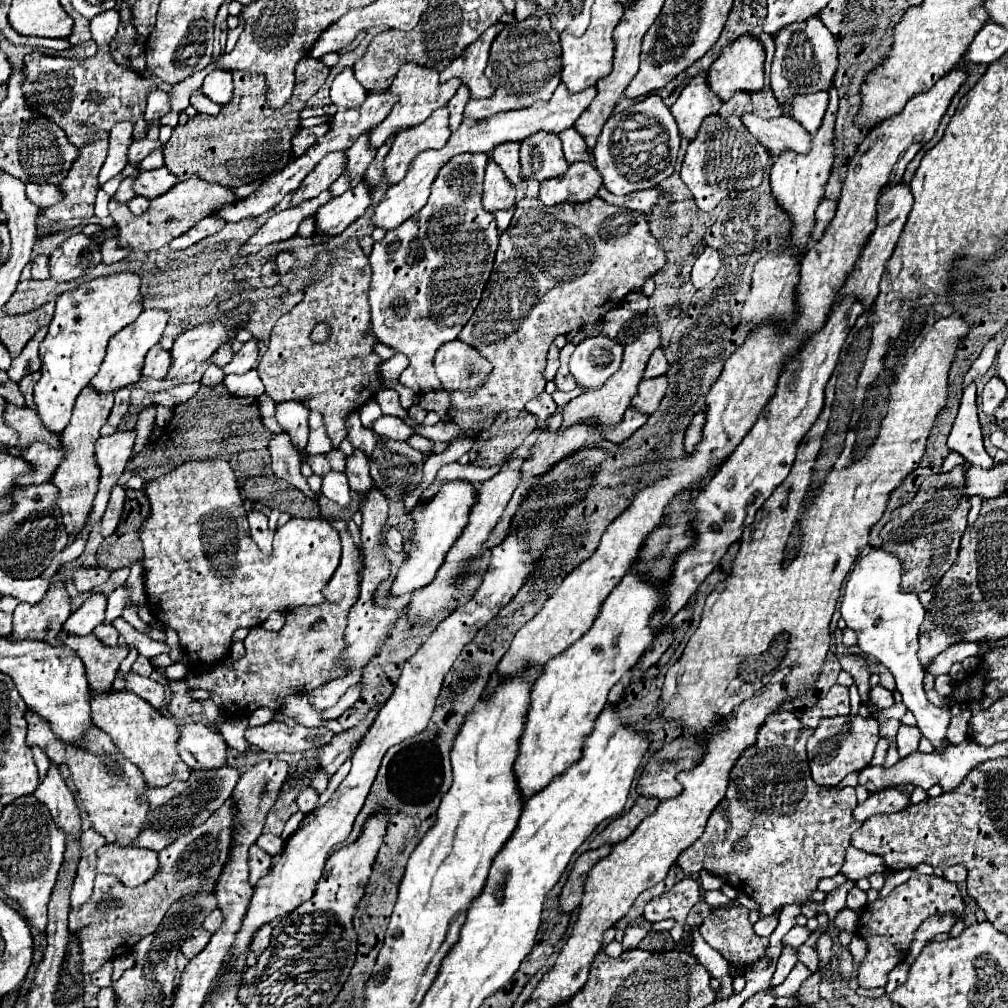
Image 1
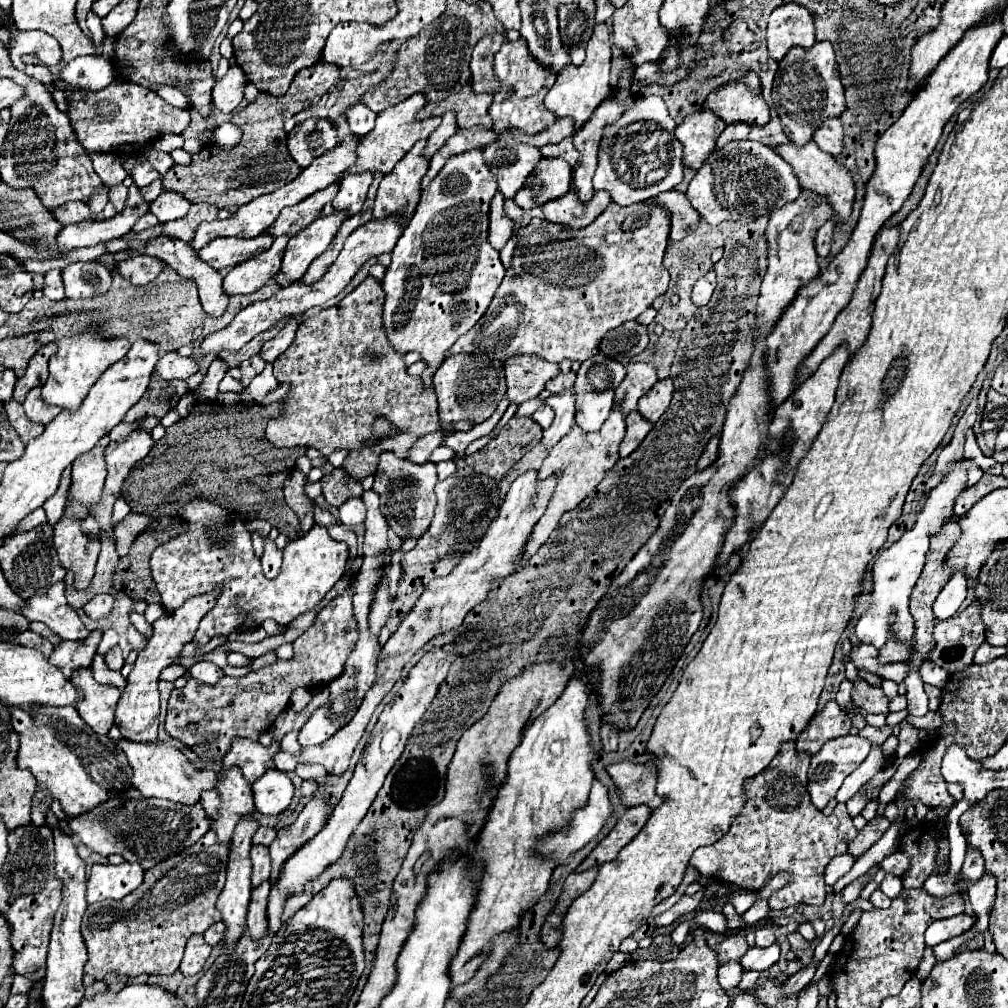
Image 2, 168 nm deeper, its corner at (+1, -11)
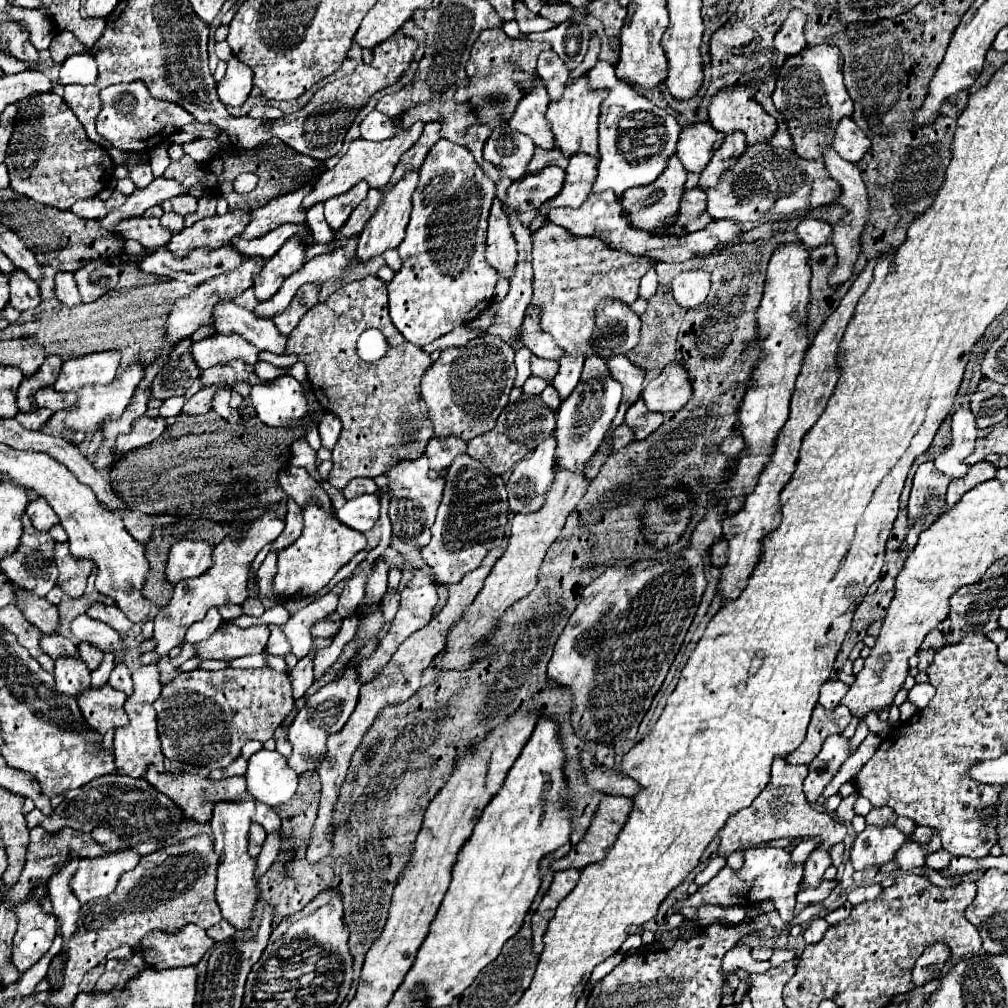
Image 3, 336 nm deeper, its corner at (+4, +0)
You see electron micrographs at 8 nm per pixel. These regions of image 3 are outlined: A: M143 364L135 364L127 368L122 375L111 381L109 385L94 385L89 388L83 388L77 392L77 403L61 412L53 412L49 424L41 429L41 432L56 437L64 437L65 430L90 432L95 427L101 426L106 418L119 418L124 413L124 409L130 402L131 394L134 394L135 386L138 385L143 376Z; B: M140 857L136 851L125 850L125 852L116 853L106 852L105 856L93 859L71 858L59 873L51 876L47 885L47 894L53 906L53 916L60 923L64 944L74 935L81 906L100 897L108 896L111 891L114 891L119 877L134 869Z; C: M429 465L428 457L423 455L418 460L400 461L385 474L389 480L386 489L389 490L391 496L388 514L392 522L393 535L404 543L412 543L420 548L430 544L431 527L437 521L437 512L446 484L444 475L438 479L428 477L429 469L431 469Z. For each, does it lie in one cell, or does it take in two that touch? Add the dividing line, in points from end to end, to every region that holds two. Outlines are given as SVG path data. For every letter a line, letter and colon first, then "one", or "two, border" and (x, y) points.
A: one
B: two, border (79, 859), (73, 875), (69, 879), (69, 886), (80, 906)
C: one

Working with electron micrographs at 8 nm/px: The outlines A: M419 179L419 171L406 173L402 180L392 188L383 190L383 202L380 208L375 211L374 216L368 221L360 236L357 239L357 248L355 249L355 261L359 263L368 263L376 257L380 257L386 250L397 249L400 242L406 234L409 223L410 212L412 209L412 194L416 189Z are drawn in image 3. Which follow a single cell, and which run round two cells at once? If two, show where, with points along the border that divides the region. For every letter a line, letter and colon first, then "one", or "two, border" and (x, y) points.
A: one

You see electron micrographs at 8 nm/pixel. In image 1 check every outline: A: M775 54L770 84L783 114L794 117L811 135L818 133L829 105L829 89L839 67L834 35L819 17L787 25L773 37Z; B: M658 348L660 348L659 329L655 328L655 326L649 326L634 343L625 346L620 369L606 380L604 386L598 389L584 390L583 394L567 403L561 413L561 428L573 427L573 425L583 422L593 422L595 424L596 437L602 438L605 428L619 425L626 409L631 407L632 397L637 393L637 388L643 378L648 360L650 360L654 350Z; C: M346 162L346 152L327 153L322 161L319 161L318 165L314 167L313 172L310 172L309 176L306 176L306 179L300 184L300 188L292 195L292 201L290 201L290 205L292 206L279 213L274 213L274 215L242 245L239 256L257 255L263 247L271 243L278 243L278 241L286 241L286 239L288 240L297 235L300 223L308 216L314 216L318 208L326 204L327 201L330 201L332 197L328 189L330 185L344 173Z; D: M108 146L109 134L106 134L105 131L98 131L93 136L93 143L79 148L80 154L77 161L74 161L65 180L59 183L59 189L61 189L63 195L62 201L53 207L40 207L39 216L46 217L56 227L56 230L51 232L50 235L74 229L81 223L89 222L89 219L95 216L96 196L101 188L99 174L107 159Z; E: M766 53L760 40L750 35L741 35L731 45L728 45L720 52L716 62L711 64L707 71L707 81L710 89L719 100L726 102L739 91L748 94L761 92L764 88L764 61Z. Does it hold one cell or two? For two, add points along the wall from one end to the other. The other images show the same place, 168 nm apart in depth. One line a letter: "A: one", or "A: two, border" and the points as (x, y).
A: two, border (827, 92), (825, 90), (817, 90), (811, 93), (797, 94), (791, 104), (791, 115)
B: one
C: two, border (327, 190), (309, 199), (291, 207)
D: one
E: one

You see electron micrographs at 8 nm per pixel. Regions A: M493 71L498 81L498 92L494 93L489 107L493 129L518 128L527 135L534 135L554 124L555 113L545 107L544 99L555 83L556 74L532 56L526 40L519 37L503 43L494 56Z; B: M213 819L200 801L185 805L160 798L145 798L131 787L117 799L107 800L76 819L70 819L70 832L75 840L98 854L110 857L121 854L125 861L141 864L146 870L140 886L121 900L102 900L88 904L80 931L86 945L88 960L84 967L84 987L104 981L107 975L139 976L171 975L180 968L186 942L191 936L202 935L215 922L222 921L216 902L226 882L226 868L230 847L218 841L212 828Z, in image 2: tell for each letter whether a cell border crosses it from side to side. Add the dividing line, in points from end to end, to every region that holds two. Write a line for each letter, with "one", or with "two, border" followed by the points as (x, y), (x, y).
A: one
B: two, border (211, 826), (191, 845), (155, 863), (146, 871)

